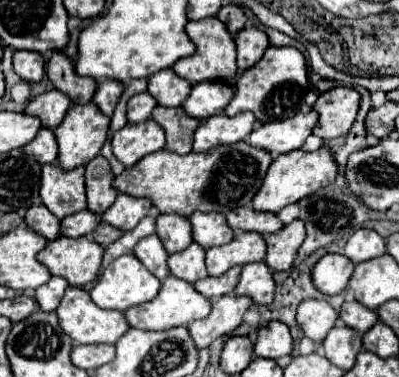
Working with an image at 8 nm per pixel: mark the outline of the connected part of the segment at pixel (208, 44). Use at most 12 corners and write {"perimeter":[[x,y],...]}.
{"perimeter":[[217,17],[189,21],[195,53],[173,71],[195,83],[237,75],[233,37]]}

